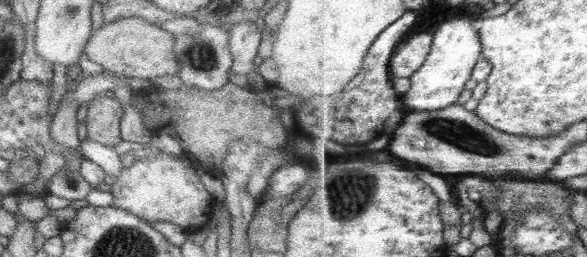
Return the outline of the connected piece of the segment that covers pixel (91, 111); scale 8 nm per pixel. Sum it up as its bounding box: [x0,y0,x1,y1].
[84,95,123,147]

